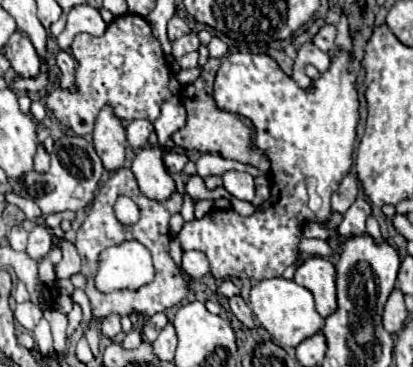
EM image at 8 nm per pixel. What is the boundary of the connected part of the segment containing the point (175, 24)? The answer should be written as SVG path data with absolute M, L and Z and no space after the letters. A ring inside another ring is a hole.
M172 17L172 19L168 21L168 39L170 39L170 41L186 35L188 31L190 31L190 29L186 27L186 23L184 23L180 17Z

